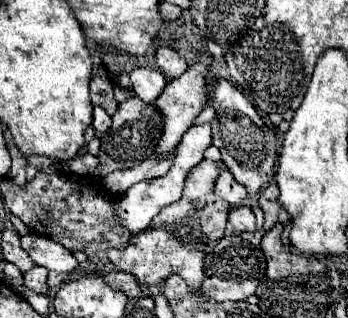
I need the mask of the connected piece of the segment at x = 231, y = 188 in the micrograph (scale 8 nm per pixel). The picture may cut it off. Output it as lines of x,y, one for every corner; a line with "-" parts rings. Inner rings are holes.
220,167
220,175
216,177
216,185
214,185
214,193
224,199
230,205
242,205
244,197
248,197
244,185
240,185
238,181
234,181
232,173
226,167

